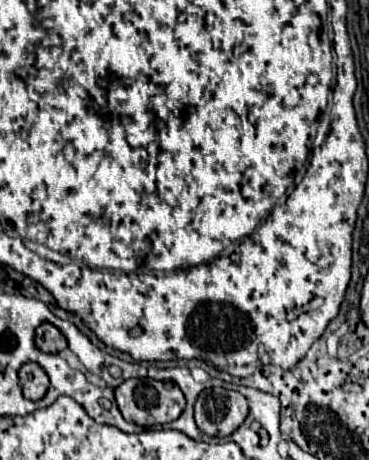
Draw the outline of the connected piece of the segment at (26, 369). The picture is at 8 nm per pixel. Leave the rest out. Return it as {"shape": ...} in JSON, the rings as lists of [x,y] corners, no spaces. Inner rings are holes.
{"shape":[[[25,362],[19,368],[19,386],[27,400],[39,400],[49,388],[49,378],[37,362]]]}

